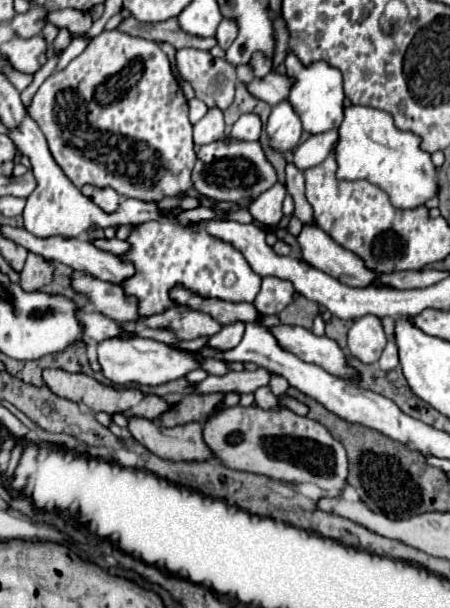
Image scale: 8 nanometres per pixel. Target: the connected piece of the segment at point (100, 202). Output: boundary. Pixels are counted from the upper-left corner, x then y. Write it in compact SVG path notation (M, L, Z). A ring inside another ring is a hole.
M91 184L81 186L81 194L87 196L87 198L91 198L105 212L113 212L115 206L121 200L121 196L115 190L111 190L111 188L97 188L97 186L91 186Z

